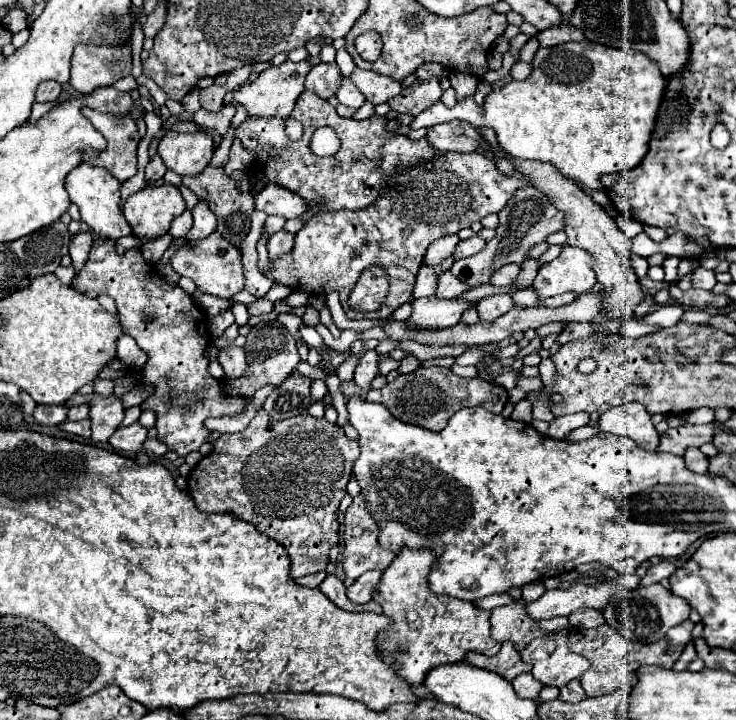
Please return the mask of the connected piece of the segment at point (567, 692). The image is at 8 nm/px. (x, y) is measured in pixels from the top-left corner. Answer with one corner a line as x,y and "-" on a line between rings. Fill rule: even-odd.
574,679
570,683
566,683
562,689
560,689
560,699
562,701
568,701
568,703
578,703
582,699
586,699
582,687
580,687
580,681

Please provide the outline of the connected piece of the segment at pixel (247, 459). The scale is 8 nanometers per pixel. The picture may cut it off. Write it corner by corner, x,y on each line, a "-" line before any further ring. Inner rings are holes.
264,409
256,413
242,433
220,435
212,451
190,471
188,493
202,513
234,513
252,523
260,533
280,543
290,557
290,575
294,579
324,571
328,553
338,543
338,505
346,495
346,483
352,475
352,463
358,457
358,443
344,435
344,429
328,423
324,417
298,415
284,421
272,421

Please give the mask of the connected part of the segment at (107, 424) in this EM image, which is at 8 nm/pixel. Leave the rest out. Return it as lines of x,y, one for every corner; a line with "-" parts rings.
90,393
87,395
74,394
65,405
70,408
83,403
90,406
89,417
91,421
91,439
96,443
106,443
114,429
124,419
124,407
120,397
104,397

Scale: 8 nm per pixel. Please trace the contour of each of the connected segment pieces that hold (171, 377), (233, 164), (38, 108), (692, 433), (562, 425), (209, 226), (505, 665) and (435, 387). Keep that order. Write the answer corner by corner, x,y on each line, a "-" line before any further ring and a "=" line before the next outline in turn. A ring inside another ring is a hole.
96,239
92,243
92,253
88,263
80,269
80,273
74,275
70,287
74,287
80,293
96,293
96,295
108,295
116,301
116,307
120,311
120,325
126,335
130,335
138,347
148,355
146,365
138,371
138,383
152,385
152,395
140,405
142,411
154,411
158,419
158,441
162,441
170,451
178,453
178,457
186,457
192,451
198,451
204,443
208,443
210,429
204,427
204,421
210,417
234,417
242,411
246,411
250,399
230,395
224,389
224,381
216,379
208,373
208,357
206,349
210,345
210,335
206,329
206,315
192,297
180,289
178,285
170,285
164,279
158,277
158,273
144,261
142,253
138,249
126,249
122,255
116,251
116,243
110,239
=
234,137
232,149
230,149
230,161
228,161
228,165
224,167
226,175
232,175
236,169
246,169
246,167
252,163
252,159
254,159
254,155
248,153
248,151
242,147
242,143
238,137
=
35,102
32,106
30,117
28,117
28,121
26,121
26,123
34,124
44,114
49,112
54,106
55,106
55,102
47,102
47,103
=
714,423
708,425
680,425
676,429
668,429
660,435
658,451
668,451
672,455
684,455
686,447
700,447
712,441
=
574,413
574,415
566,415
566,417
556,417
550,423
548,429
548,437
552,439
562,439
564,435
568,435
572,429
578,429
582,425
586,425
590,421
590,415
582,415
582,413
=
198,201
198,205
190,211
194,225
188,231
186,239
204,239
206,235
210,235
216,229
216,215
210,211
210,207
206,207
206,203
=
510,641
502,643
500,653
494,655
494,657
486,657
486,655
482,655
482,653
470,651
470,653
466,655
466,661
468,661
470,665
474,665
474,667
494,671
494,673
502,675
502,677
508,679
508,681
512,681
512,679
514,679
516,675
520,675
520,673
530,671
530,665
526,665
526,663
520,659
520,653
516,651
514,643
510,643
=
420,365
416,371
408,375
398,375
396,381
388,383
380,391
370,389
366,399
372,403
386,405
388,411
404,423
412,423
430,431
442,431
448,425
448,419
464,407
484,407
486,411
500,415
504,405
508,403
508,391
502,385
484,381
482,377
464,379
454,375
448,367

